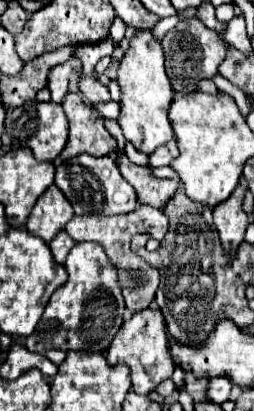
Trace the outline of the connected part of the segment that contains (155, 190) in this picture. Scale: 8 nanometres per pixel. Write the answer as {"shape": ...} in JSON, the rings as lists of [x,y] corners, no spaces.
{"shape":[[[125,154],[117,156],[117,164],[119,170],[123,174],[123,178],[135,188],[135,194],[139,198],[139,204],[147,204],[147,206],[157,206],[163,208],[175,194],[179,180],[159,180],[151,176],[151,168],[141,168],[129,162],[129,158]]]}

